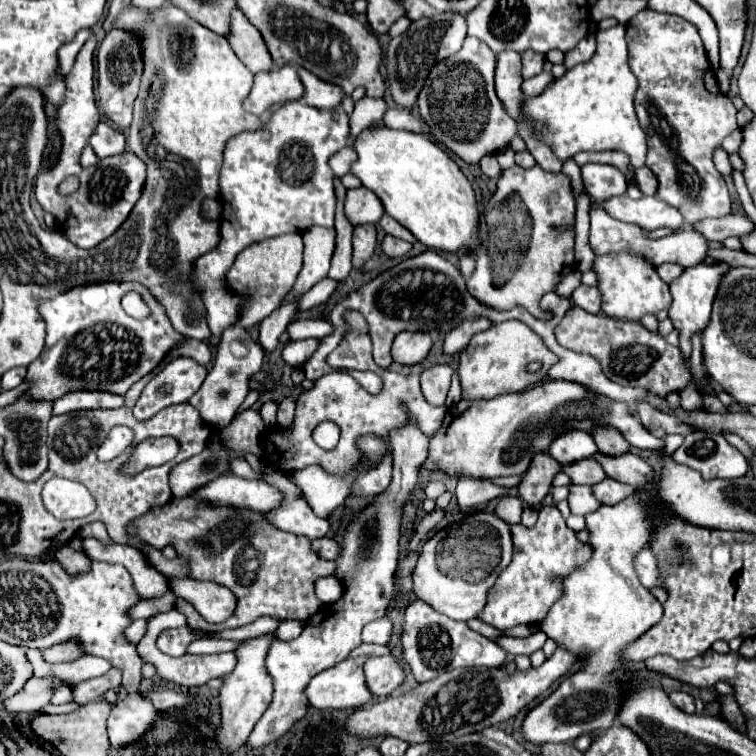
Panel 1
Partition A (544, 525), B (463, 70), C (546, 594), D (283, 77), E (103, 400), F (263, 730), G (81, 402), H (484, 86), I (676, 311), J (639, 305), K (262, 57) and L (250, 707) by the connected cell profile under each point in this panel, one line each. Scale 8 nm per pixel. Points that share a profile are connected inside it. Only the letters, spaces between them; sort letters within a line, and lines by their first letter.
A C
B H
D
E G
F
I
J
K
L

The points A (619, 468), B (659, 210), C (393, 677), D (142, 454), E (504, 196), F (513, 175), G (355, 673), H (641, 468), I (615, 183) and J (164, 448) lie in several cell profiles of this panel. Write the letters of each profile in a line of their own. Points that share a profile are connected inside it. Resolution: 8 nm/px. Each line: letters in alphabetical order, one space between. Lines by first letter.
A H
B
C
D J
E F
G
I

